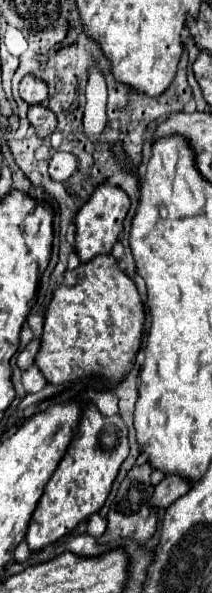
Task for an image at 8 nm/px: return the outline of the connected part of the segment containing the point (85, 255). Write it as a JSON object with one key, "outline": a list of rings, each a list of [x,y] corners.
{"outline":[[[102,182],[92,192],[90,200],[80,208],[76,216],[76,252],[82,262],[92,260],[98,254],[108,254],[118,240],[118,234],[122,232],[122,222],[128,214],[128,194],[114,184]]]}

